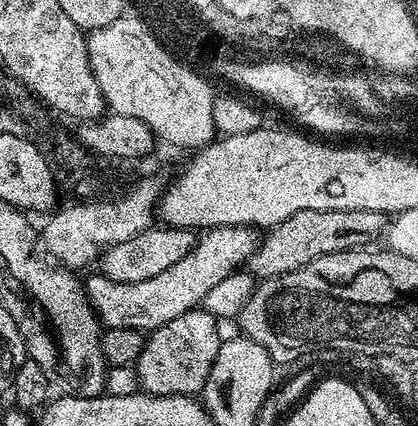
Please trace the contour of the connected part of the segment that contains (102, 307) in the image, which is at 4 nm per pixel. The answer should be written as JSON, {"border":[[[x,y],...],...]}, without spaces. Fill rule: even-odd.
{"border":[[[215,225],[195,240],[192,251],[188,251],[180,263],[168,267],[168,271],[160,271],[160,275],[152,275],[152,279],[144,279],[140,283],[120,283],[101,275],[85,278],[86,298],[106,329],[159,329],[164,327],[164,323],[172,323],[176,315],[199,308],[216,283],[239,272],[249,262],[260,240],[259,234],[254,233],[257,232],[249,225]]]}

